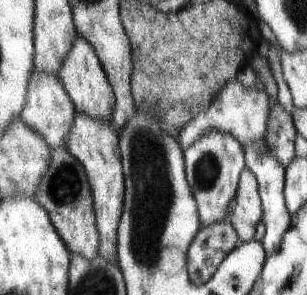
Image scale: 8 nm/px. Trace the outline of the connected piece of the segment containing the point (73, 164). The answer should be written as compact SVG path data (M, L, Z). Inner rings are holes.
M66 148L52 149L50 152L48 171L39 181L35 201L48 211L49 219L70 255L81 255L91 261L99 254L99 232L95 225L92 193L84 167Z

